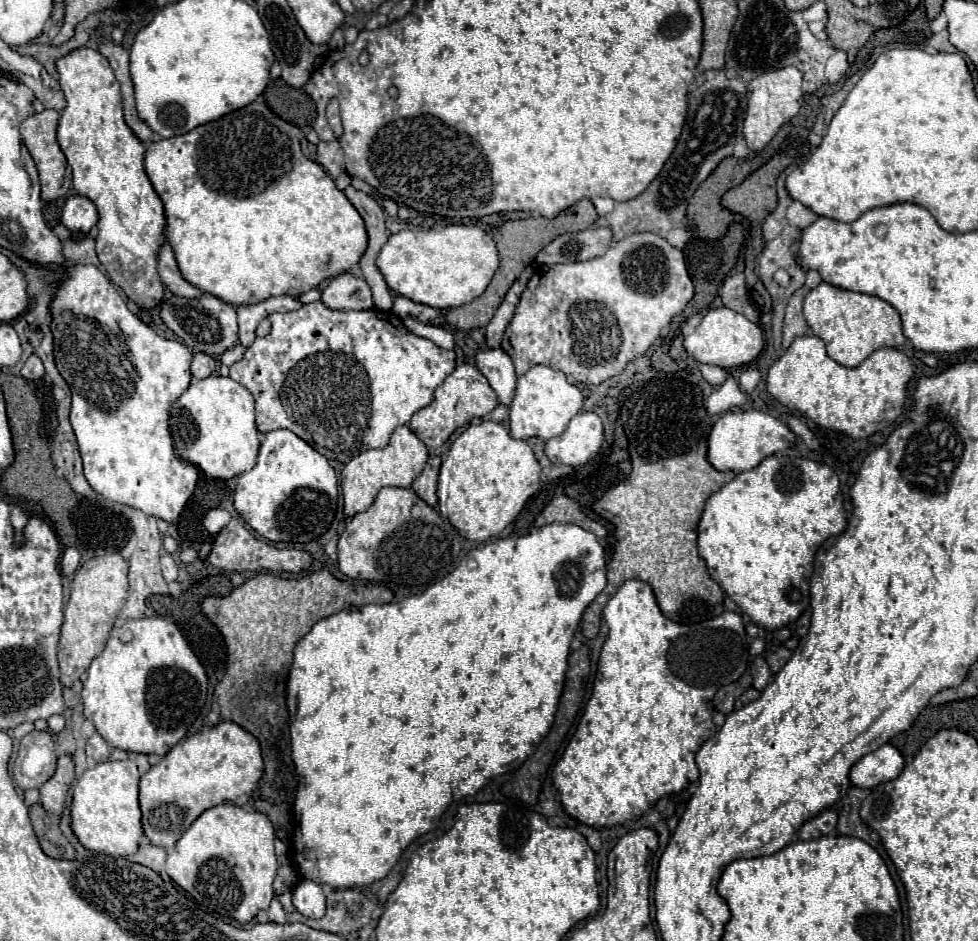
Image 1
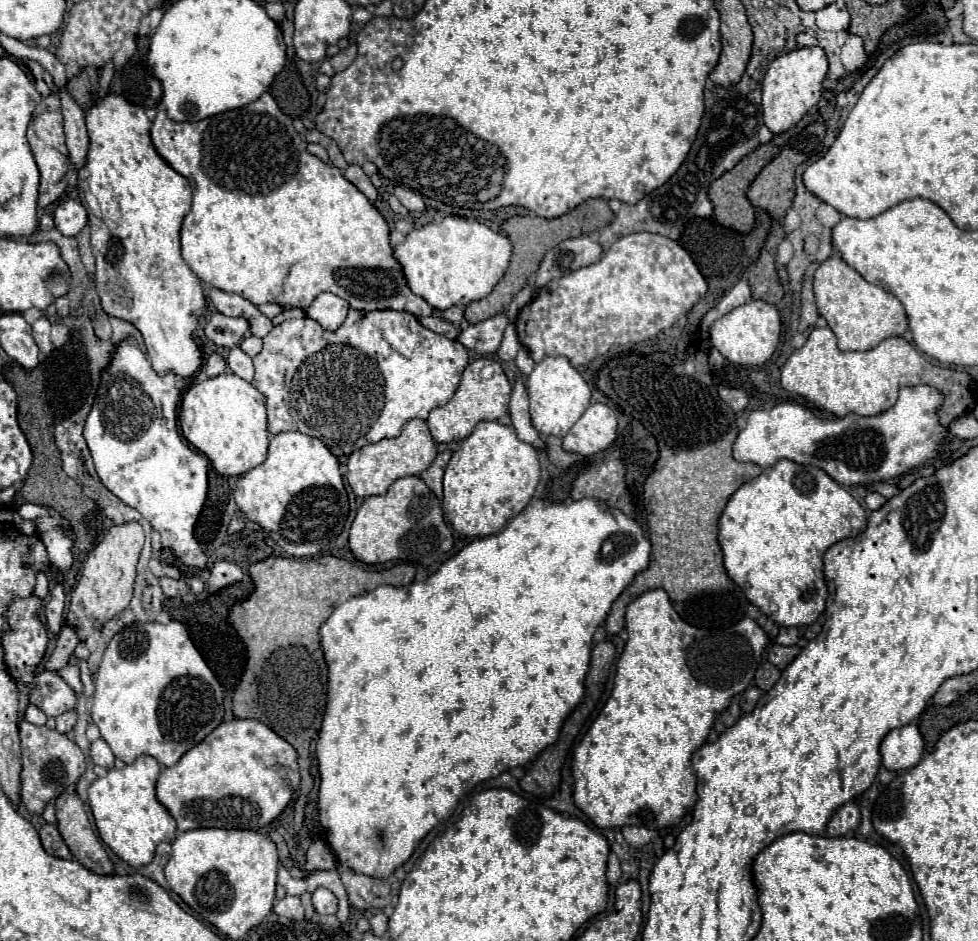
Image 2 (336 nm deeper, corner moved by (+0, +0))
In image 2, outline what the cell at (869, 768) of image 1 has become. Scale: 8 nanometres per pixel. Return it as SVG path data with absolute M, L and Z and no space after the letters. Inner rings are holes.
M909 724L891 730L881 742L881 762L887 770L899 772L917 766L923 752L923 738L919 728Z

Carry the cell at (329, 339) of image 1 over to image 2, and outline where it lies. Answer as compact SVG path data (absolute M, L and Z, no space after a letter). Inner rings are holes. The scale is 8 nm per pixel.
M349 310L347 320L335 330L329 332L325 328L321 328L315 320L311 318L299 318L299 320L285 320L279 326L273 326L273 330L263 338L263 350L253 358L255 364L255 376L253 376L253 386L267 398L267 416L269 416L269 424L267 430L271 434L279 434L279 432L287 432L287 430L297 430L303 432L307 436L315 436L319 438L335 456L349 456L355 450L367 446L367 444L375 444L383 438L397 438L401 434L401 428L407 420L413 418L421 418L427 420L429 412L437 406L443 406L451 400L451 396L455 394L461 374L467 366L467 348L457 342L457 340L449 340L441 334L435 334L427 328L423 328L417 318L409 312L395 312L395 310L373 310L373 312L359 312L359 310Z

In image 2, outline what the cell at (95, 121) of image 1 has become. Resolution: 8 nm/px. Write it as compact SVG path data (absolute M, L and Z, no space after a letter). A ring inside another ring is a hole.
M93 92L93 106L85 114L85 124L89 132L89 152L85 166L78 171L78 182L80 202L87 210L91 228L91 250L97 266L95 286L101 306L109 316L123 318L139 328L149 362L157 374L173 372L191 378L201 366L201 352L193 342L193 330L207 312L207 300L199 278L181 258L179 230L183 218L191 210L189 180L171 170L171 166L155 152L149 136L151 120L147 118L145 108L133 106L119 94L99 98L99 94Z

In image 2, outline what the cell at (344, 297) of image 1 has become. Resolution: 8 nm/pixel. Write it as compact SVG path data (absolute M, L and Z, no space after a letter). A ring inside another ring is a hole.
M323 292L319 294L311 306L305 308L305 314L319 322L325 330L337 330L343 320L347 318L347 312L349 312L349 302L345 302L343 298L331 294L331 292Z

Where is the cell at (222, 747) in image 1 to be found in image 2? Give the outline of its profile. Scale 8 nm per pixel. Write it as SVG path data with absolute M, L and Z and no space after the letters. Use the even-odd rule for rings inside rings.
M231 720L231 722L223 722L219 724L209 736L205 736L197 746L193 746L189 752L185 752L181 756L181 760L171 766L171 768L163 768L157 780L157 800L165 806L165 810L175 818L177 822L177 830L185 832L185 830L193 830L193 828L243 828L243 830L259 830L261 826L269 824L271 820L275 820L283 808L289 804L293 790L299 786L299 768L297 768L297 752L295 748L285 742L281 736L277 736L271 728L267 728L263 722L259 720Z

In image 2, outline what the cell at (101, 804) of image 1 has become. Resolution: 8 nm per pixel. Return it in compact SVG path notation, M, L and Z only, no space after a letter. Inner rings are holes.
M139 756L133 764L117 770L109 770L107 776L97 778L91 786L89 786L89 806L95 818L95 826L99 830L101 840L125 862L129 862L131 866L139 868L145 866L153 860L155 854L155 846L159 842L171 842L175 838L175 820L169 816L169 812L159 804L159 800L155 798L155 782L159 776L159 762L153 756Z

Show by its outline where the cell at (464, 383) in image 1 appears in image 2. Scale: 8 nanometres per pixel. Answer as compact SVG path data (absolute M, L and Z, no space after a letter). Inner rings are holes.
M477 358L475 362L471 362L465 368L465 372L461 376L461 384L459 384L457 392L453 394L453 398L445 406L431 410L431 414L427 418L427 426L429 426L433 440L435 442L465 440L473 432L477 422L497 420L503 414L507 414L509 396L511 396L511 384L509 384L501 364L493 358Z

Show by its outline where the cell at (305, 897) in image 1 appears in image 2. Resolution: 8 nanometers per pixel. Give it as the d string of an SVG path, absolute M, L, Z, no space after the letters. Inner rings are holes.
M317 888L313 892L311 900L313 900L313 906L315 906L317 914L335 914L337 912L337 898L327 888Z

